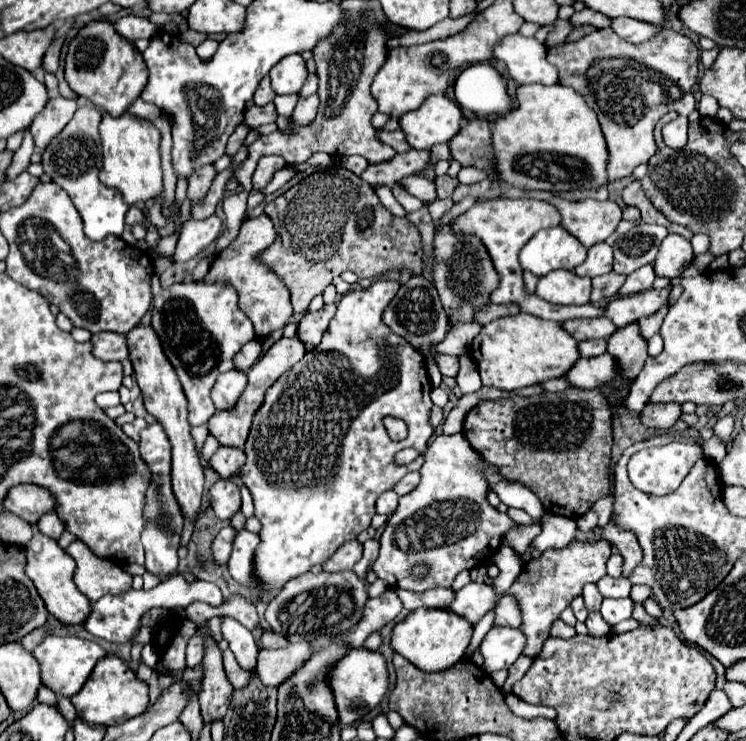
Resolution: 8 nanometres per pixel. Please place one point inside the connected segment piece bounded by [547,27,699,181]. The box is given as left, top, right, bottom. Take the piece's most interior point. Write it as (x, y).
(630, 87)

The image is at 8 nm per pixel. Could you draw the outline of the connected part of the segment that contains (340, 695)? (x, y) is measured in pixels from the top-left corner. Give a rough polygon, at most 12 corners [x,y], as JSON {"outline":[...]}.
{"outline":[[351,649],[331,671],[341,723],[373,711],[389,691],[379,651]]}

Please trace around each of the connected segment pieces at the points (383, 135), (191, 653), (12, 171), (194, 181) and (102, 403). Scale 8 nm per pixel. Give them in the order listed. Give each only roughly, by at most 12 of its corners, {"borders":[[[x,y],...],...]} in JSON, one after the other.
{"borders":[[[379,129],[379,139],[397,151],[407,151],[411,145],[405,141],[401,129],[387,133]],[[201,637],[187,645],[187,667],[201,663]],[[29,127],[23,131],[23,143],[15,151],[5,173],[5,181],[13,181],[29,165],[35,149]],[[203,165],[189,175],[187,197],[191,203],[203,199],[217,171]],[[117,391],[99,393],[95,397],[101,409],[119,405]]]}

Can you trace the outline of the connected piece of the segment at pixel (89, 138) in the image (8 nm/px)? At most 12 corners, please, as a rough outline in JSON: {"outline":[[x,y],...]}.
{"outline":[[79,107],[45,147],[43,171],[85,235],[121,237],[127,203],[99,181],[99,111]]}

